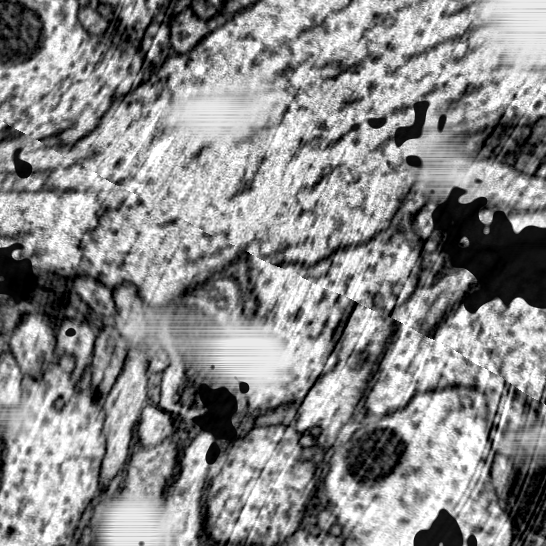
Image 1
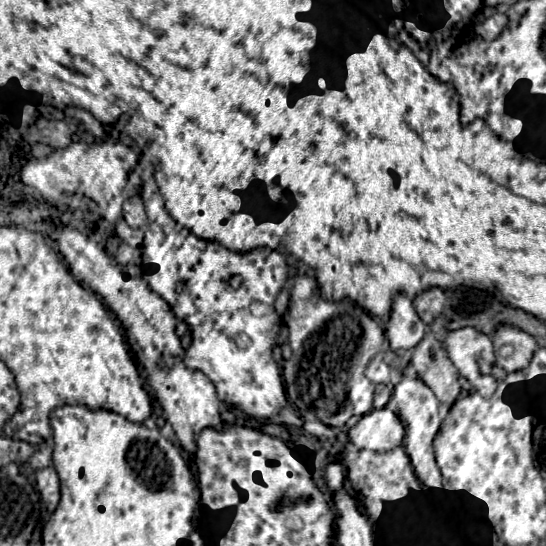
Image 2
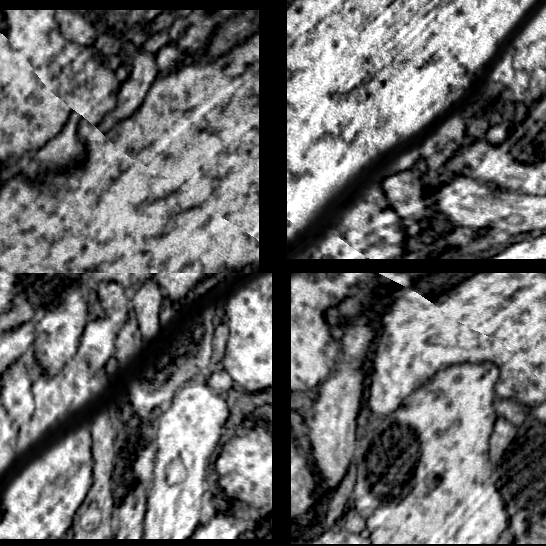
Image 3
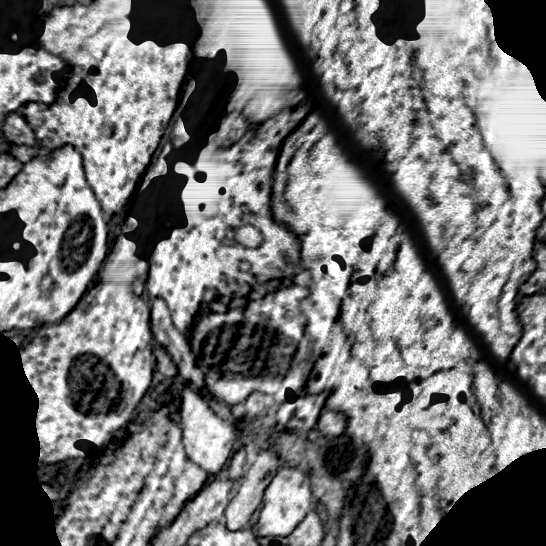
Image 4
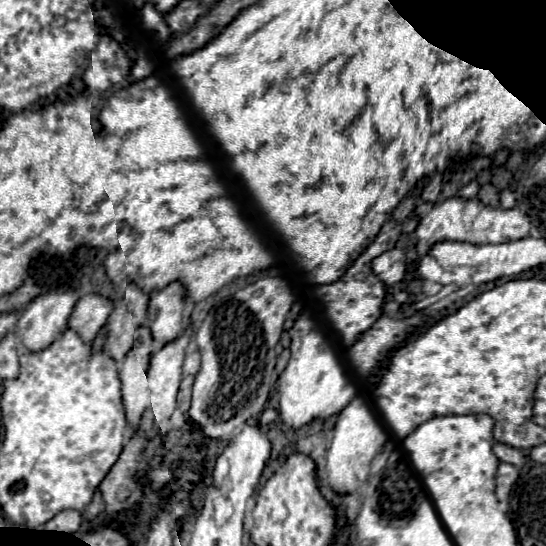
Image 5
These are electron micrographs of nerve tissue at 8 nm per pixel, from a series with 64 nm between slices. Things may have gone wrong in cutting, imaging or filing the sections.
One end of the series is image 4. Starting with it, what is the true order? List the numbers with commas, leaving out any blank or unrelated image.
4, 2, 1, 5, 3

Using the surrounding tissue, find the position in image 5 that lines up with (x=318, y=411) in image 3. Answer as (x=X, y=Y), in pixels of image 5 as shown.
(x=336, y=442)

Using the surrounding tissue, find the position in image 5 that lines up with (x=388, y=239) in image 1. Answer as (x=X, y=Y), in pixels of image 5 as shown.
(x=348, y=283)

